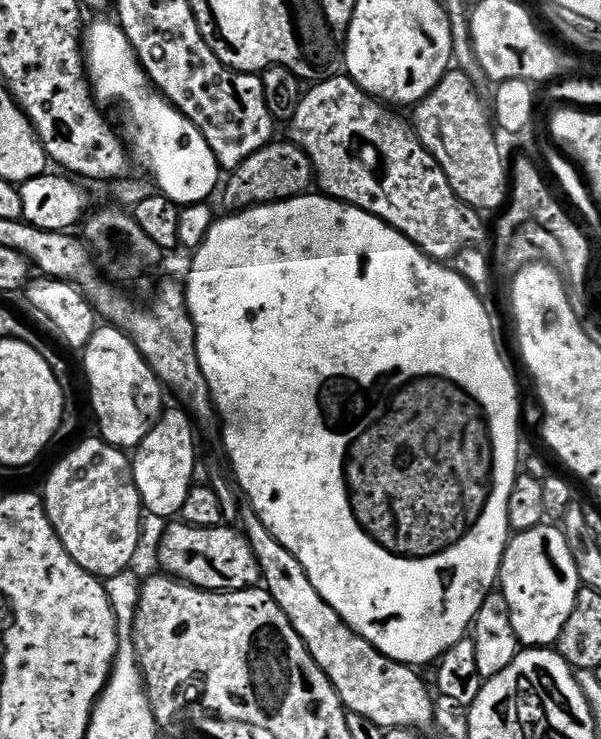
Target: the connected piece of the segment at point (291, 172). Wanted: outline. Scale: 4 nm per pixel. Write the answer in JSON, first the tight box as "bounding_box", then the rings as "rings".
{"bounding_box":[222,140,315,213],"rings":[[[290,140],[273,141],[240,163],[222,186],[222,206],[227,213],[247,211],[258,204],[274,204],[303,195],[313,183],[315,172],[309,156]]]}

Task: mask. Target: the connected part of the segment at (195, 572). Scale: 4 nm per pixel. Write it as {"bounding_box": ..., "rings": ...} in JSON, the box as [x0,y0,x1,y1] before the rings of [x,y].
{"bounding_box":[160,522,262,592],"rings":[[[172,522],[160,540],[160,564],[165,573],[184,580],[207,592],[241,592],[255,588],[262,577],[258,558],[250,550],[250,542],[243,531],[235,527],[199,528],[183,522]]]}

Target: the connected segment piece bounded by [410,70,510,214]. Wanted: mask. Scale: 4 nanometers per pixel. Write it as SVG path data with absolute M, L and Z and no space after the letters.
M450 70L440 79L438 86L415 105L413 112L416 113L410 116L410 124L422 146L435 158L438 166L442 166L454 194L477 212L489 214L509 203L510 168L500 157L493 117L476 92L479 92L478 86L467 74Z

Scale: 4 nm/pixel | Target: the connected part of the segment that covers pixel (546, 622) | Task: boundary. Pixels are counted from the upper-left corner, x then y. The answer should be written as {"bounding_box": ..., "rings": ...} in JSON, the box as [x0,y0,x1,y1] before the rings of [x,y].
{"bounding_box":[498,522,582,648],"rings":[[[545,522],[534,530],[515,533],[508,541],[508,549],[504,552],[504,561],[500,567],[498,588],[510,606],[510,622],[514,622],[514,634],[521,645],[529,648],[547,648],[559,641],[562,626],[566,626],[582,587],[578,566],[574,566],[574,554],[570,554],[570,546],[563,531],[559,527],[551,528],[550,524]]]}

